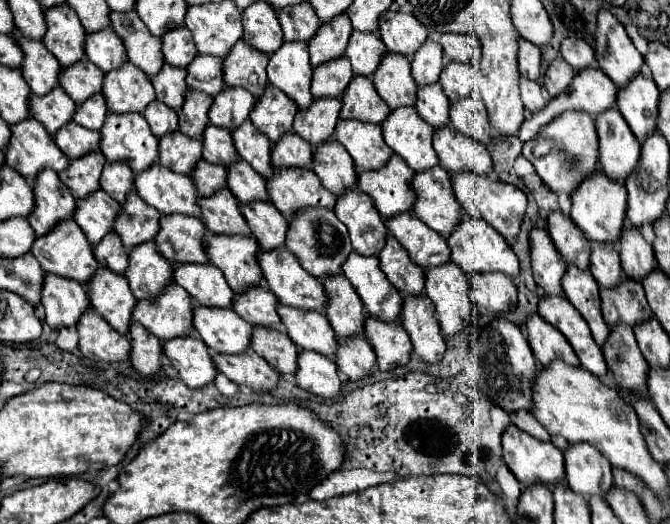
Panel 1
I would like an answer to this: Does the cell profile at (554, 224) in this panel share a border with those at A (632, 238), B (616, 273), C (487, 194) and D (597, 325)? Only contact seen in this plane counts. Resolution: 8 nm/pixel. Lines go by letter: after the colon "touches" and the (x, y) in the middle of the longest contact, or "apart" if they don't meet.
A: apart
B: touches (590, 257)
C: apart
D: touches (578, 269)

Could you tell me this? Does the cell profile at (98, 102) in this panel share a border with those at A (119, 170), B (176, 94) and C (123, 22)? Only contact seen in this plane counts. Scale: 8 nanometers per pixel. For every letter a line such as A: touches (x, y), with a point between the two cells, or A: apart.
A: apart
B: apart
C: apart

